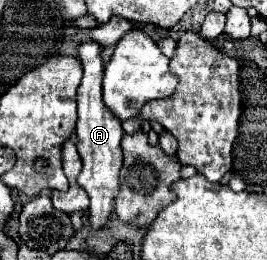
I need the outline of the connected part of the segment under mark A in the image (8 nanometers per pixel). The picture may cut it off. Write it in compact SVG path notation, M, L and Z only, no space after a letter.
M80 43L78 45L78 59L84 67L84 79L78 87L78 121L76 121L76 147L82 159L82 171L78 175L78 185L88 193L90 207L88 207L88 223L92 231L100 231L114 211L114 199L118 195L118 173L122 169L122 147L120 141L124 137L120 119L106 107L102 101L102 77L104 77L104 61L102 61L102 47L98 43Z

